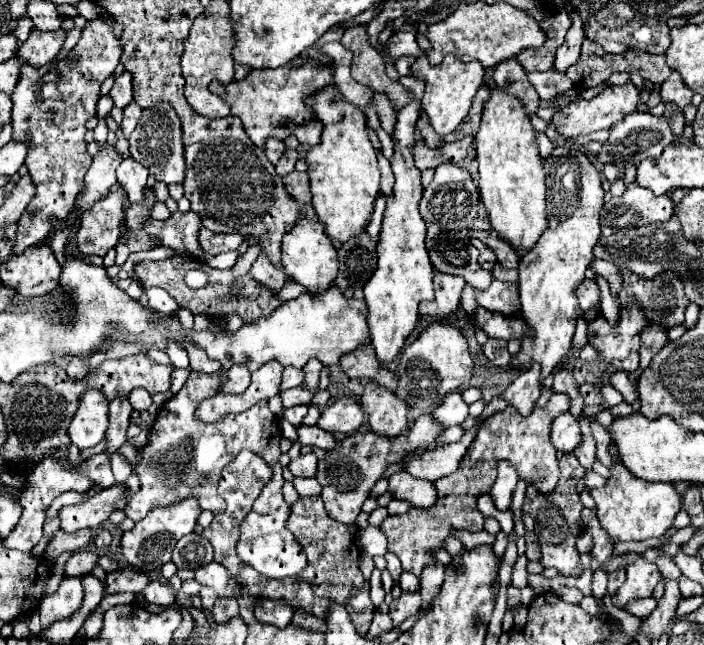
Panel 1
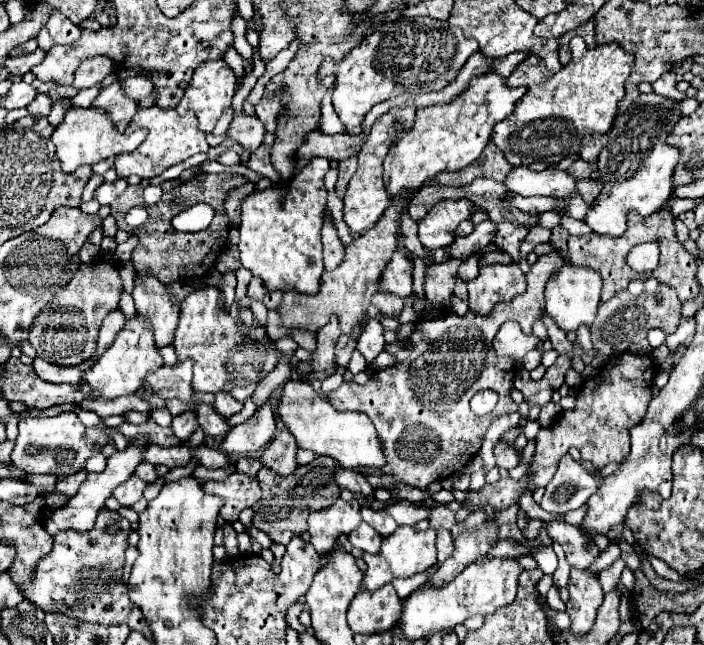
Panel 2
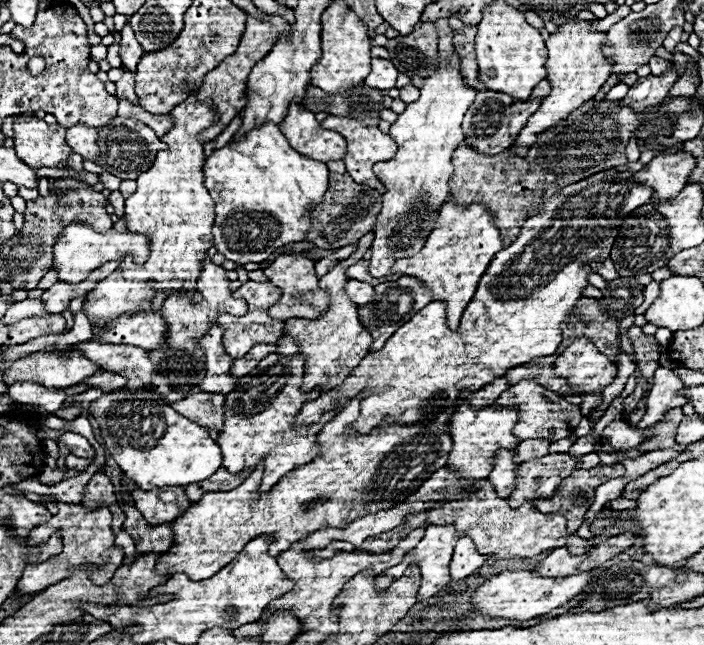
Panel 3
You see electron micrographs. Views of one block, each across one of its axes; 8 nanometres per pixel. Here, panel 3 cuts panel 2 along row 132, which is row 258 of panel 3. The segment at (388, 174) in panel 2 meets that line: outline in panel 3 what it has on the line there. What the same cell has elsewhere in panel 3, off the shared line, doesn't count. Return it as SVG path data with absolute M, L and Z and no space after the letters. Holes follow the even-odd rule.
M448 202L444 204L444 208L438 210L436 224L420 252L410 258L396 260L392 264L392 274L412 276L424 282L424 286L432 292L432 300L440 300L446 304L446 324L450 330L456 330L460 324L462 310L468 306L476 292L480 276L486 272L492 256L500 248L500 232L482 204L460 208L454 202Z

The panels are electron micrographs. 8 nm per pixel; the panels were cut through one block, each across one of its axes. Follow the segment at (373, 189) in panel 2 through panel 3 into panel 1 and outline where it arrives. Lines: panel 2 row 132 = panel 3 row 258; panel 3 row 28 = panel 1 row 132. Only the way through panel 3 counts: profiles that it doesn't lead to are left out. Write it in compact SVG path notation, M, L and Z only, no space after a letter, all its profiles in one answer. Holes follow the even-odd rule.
M452 54L446 56L438 66L430 66L428 58L420 56L412 64L412 76L418 78L418 80L424 80L426 90L424 90L424 96L422 96L422 108L430 116L430 122L432 122L434 130L440 136L446 136L446 134L454 132L456 126L466 118L466 114L472 106L474 94L484 84L484 66L476 60L462 62Z

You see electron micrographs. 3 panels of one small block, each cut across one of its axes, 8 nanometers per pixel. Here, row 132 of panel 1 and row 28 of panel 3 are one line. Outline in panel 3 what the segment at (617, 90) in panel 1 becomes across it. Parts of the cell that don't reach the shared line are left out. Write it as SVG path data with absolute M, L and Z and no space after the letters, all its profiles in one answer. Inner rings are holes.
M570 20L558 26L558 32L550 34L550 38L546 40L546 48L550 52L550 58L546 62L546 70L548 70L546 80L550 82L550 94L544 96L544 100L540 102L540 108L528 118L516 142L508 148L512 154L526 156L530 146L536 142L536 138L542 132L566 120L568 114L572 114L576 108L592 100L598 94L600 86L608 80L612 64L608 64L608 60L604 60L604 54L600 52L600 44L604 42L604 32L590 30L590 24L592 22L588 20Z

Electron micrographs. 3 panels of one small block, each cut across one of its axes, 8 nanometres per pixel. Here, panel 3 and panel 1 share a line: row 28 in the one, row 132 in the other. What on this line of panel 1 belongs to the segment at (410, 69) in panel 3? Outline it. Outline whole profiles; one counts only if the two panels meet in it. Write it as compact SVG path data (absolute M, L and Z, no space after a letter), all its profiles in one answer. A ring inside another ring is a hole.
M420 110L420 118L416 122L416 132L414 132L414 140L416 142L424 142L428 148L440 148L442 138L434 132L428 116L424 110Z

